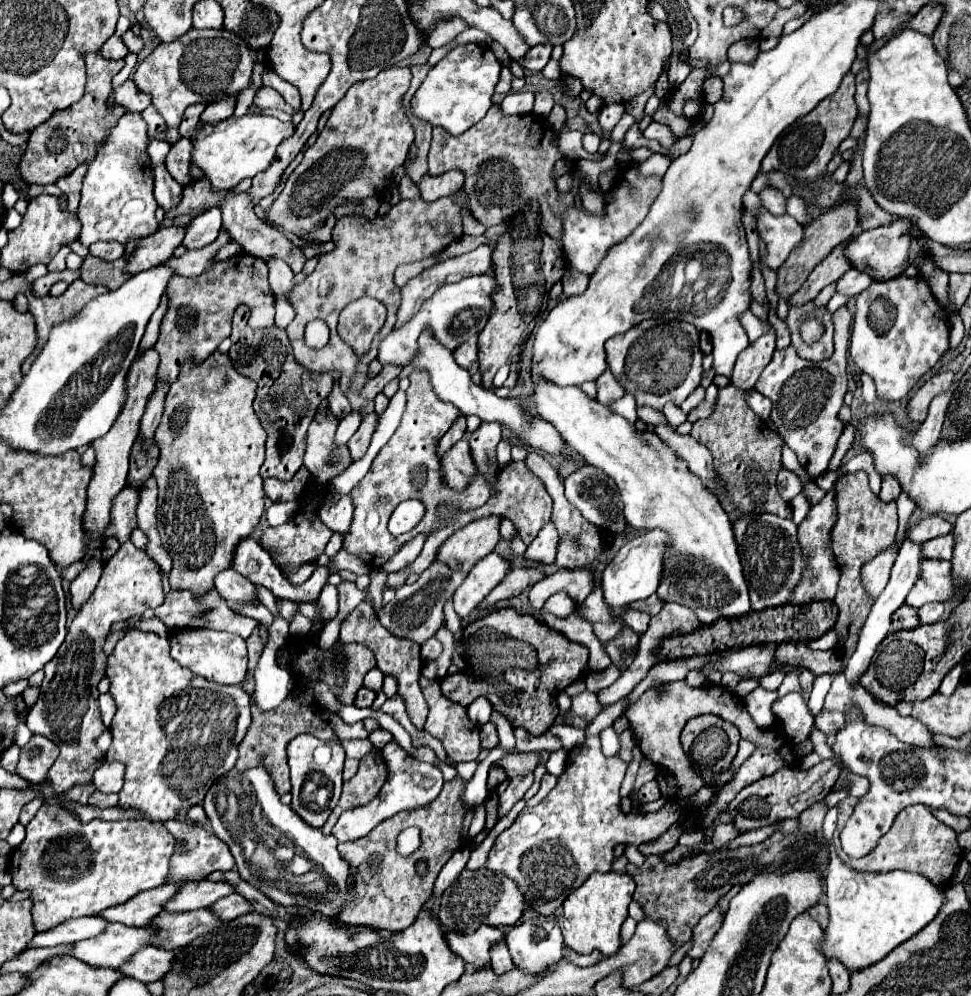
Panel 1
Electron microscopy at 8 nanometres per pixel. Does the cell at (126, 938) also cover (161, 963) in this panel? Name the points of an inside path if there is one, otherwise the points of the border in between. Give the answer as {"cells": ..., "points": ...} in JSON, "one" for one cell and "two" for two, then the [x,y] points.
{"cells":"two","points":[[117,968],[120,967],[123,963],[128,962],[128,960],[132,958],[132,956],[136,954],[137,951],[140,951],[143,947],[148,946]]}

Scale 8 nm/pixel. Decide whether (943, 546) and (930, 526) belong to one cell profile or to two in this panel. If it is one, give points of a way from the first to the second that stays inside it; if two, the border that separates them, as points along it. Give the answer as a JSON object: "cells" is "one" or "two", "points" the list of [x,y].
{"cells":"two","points":[[922,544],[925,543],[925,541],[936,539],[941,535],[951,534]]}

